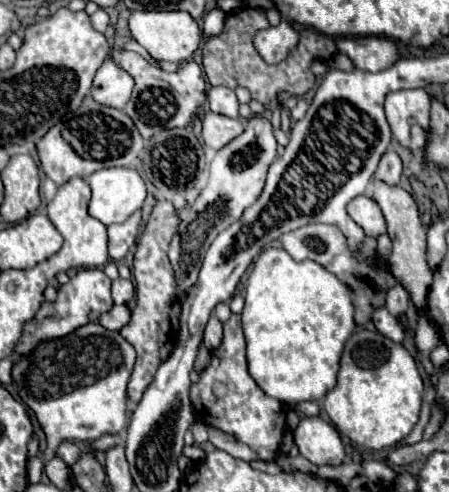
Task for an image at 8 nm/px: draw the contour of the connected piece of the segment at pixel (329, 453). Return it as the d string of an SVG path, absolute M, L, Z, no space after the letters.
M321 416L303 418L293 434L295 434L295 442L299 446L301 456L305 456L309 462L313 462L317 466L343 464L345 446L341 442L337 430Z

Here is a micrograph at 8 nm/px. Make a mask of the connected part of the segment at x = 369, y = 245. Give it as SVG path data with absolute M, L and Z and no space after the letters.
M305 224L305 226L301 226L293 232L283 234L281 244L295 260L315 260L315 262L319 262L321 266L325 266L329 272L333 272L343 284L347 284L353 290L355 322L357 324L367 322L371 318L371 312L385 304L385 292L395 282L393 274L389 274L387 268L381 268L373 262L375 260L375 240L373 238L365 238L365 244L363 244L363 250L361 250L363 256L371 258L369 262L357 260L351 254L351 250L347 248L347 242L345 242L345 236L341 234L341 230L331 226L331 224Z

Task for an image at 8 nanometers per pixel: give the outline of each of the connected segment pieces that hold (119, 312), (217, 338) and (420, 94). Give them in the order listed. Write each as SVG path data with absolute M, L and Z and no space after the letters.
M125 304L113 306L107 314L103 314L103 316L99 318L99 324L105 326L107 330L121 330L121 328L129 322L129 316L131 316L129 306L125 306Z
M211 314L209 322L207 322L207 328L205 328L205 338L203 338L205 348L209 348L209 350L219 348L219 344L221 344L221 336L223 336L221 322L219 322L219 318L217 318L215 314Z
M423 88L399 90L385 98L385 114L393 138L401 146L409 150L425 146L429 132L429 108L431 98Z

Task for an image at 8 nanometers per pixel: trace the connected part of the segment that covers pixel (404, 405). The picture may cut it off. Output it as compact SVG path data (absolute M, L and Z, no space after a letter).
M357 330L347 340L337 386L325 396L325 412L333 426L365 450L381 450L399 444L419 420L423 380L413 356L377 330Z

